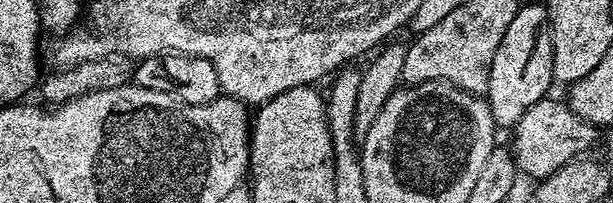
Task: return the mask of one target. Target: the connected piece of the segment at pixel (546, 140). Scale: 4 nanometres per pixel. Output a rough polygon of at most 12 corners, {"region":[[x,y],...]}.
{"region":[[562,99],[537,101],[513,126],[520,173],[543,180],[582,157],[586,124]]}

